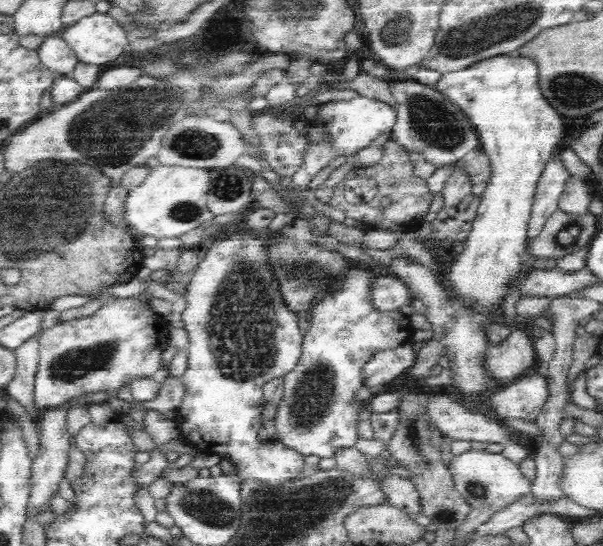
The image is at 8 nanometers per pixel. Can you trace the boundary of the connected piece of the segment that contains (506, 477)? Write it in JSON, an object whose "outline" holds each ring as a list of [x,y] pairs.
{"outline":[[[469,449],[454,455],[448,467],[455,490],[472,509],[490,507],[499,511],[532,492],[531,480],[520,472],[519,465],[512,463],[502,453]]]}

